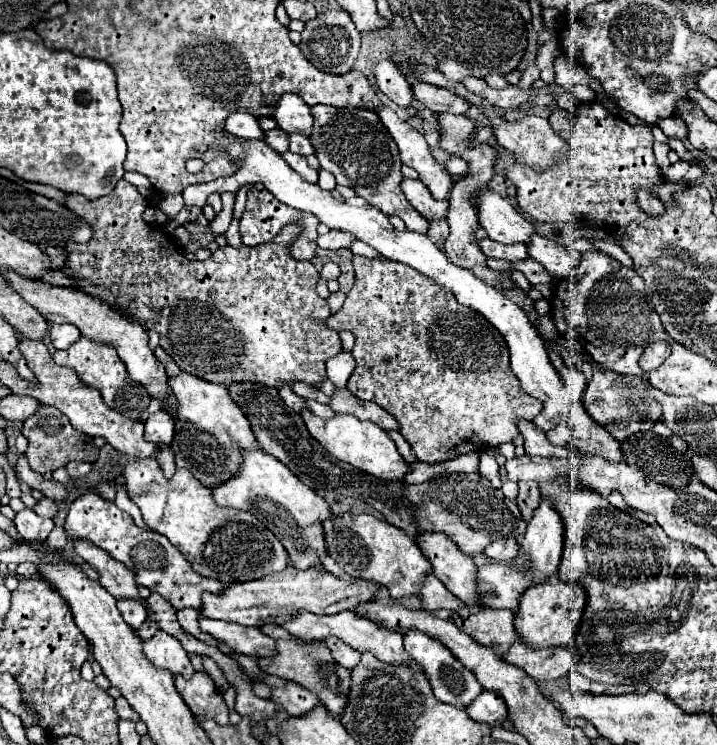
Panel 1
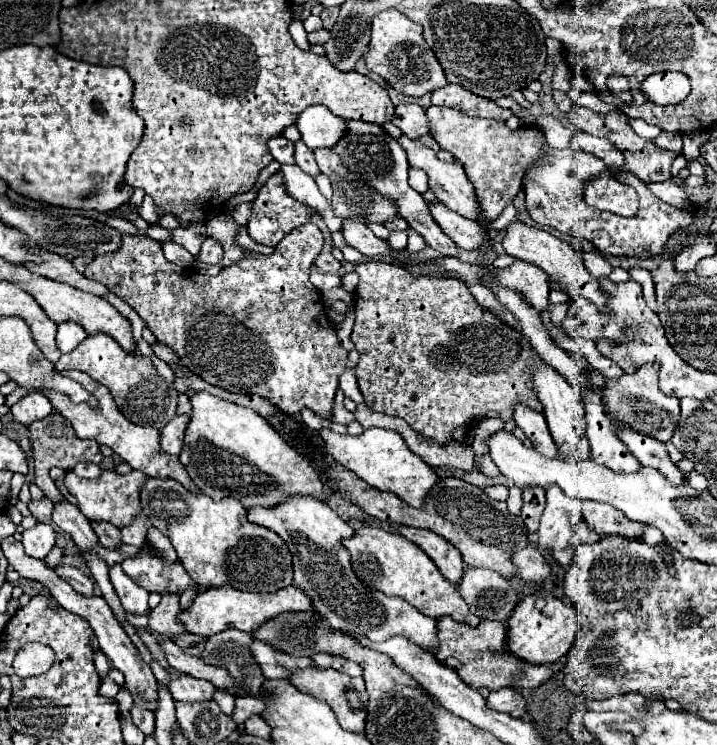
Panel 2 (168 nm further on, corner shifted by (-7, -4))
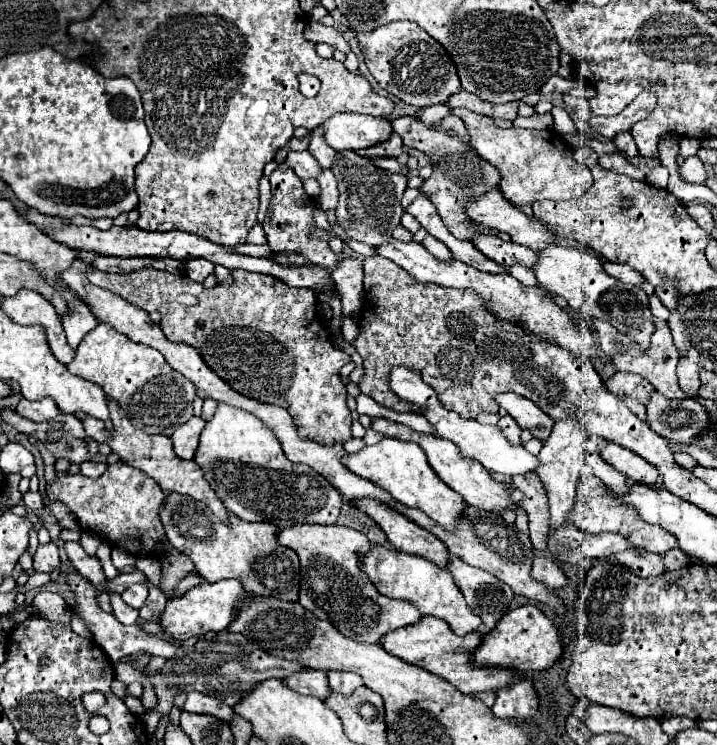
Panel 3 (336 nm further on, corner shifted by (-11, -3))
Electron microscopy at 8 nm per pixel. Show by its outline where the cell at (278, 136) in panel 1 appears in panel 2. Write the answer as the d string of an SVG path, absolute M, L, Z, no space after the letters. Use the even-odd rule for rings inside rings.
M301 139L295 141L295 163L309 175L317 175L319 173L319 167L315 163L315 157L313 157L311 149L307 149Z

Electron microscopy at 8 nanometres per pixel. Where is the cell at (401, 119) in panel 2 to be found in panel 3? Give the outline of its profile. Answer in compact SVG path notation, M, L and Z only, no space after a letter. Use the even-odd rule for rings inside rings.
M399 116L391 124L393 124L395 134L401 136L405 146L417 148L419 152L423 152L429 158L429 164L433 166L433 174L431 174L429 180L425 180L421 184L421 192L433 202L433 206L437 208L437 214L441 216L447 230L455 238L467 240L467 242L471 242L475 238L475 234L493 234L493 236L497 236L499 232L495 232L493 228L481 226L481 224L473 224L465 214L467 198L479 198L479 194L487 194L487 190L499 188L499 182L501 182L501 174L495 172L489 162L483 162L471 150L465 122L457 116L449 116L449 118L443 120L443 128L427 128L417 118ZM447 132L457 132L457 134L449 136Z

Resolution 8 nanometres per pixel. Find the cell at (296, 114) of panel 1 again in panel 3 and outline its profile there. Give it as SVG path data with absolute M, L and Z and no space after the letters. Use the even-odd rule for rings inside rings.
M335 114L321 124L325 128L325 140L335 150L359 150L381 144L391 138L393 128L387 118L375 118L367 114Z

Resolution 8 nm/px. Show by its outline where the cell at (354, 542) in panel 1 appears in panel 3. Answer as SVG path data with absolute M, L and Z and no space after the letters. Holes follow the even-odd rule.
M373 546L371 552L363 556L363 570L369 576L369 580L373 582L373 586L379 590L379 594L383 594L387 598L411 602L413 606L417 606L421 610L423 616L437 616L437 618L445 620L457 636L477 632L477 628L483 624L481 618L475 616L473 610L467 606L467 602L465 602L461 590L455 586L451 574L443 568L437 568L433 562L429 562L425 558L403 554L397 550L387 550L385 546Z

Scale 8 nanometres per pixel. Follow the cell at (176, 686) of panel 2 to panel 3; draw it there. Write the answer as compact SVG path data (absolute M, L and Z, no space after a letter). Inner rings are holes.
M191 692L187 694L187 702L185 702L185 712L191 712L191 714L209 714L209 716L215 716L223 722L231 722L233 720L233 708L227 706L225 702L213 698L213 696L205 696L205 694L199 694L199 692Z

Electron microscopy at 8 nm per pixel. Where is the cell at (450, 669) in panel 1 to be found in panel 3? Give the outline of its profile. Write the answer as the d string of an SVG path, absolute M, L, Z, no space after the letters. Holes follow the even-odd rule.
M303 524L283 528L279 532L279 544L295 550L301 560L299 604L317 618L331 622L343 636L375 644L387 632L411 626L421 618L421 612L413 604L381 596L369 582L361 570L361 554L371 550L365 534L347 526Z

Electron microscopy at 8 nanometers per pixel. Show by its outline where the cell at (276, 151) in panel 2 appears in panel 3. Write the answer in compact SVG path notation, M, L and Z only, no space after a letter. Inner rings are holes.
M305 150L305 152L289 152L287 154L287 164L295 170L299 178L317 178L321 166L315 162L315 158Z

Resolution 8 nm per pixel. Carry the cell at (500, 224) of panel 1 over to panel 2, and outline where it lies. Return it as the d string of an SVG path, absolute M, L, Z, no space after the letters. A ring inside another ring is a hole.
M511 221L505 229L505 235L503 235L503 247L507 251L507 255L515 257L515 259L521 259L521 261L529 261L537 267L541 267L543 271L547 271L547 275L551 277L557 277L559 283L561 283L561 289L571 297L571 299L577 299L577 297L585 297L589 301L593 301L599 311L607 311L607 297L601 295L599 291L599 283L595 277L589 275L587 267L583 267L583 261L579 261L579 253L573 251L565 241L557 239L555 235L547 233L545 229L537 229L537 227L529 227L521 221Z

